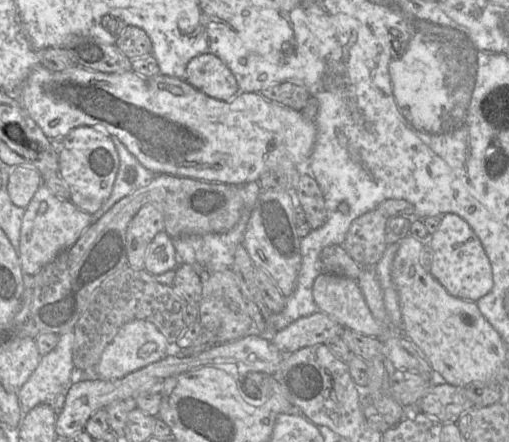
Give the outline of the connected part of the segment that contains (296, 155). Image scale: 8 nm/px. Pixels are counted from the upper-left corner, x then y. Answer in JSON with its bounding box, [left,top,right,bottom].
[17,65,317,185]

